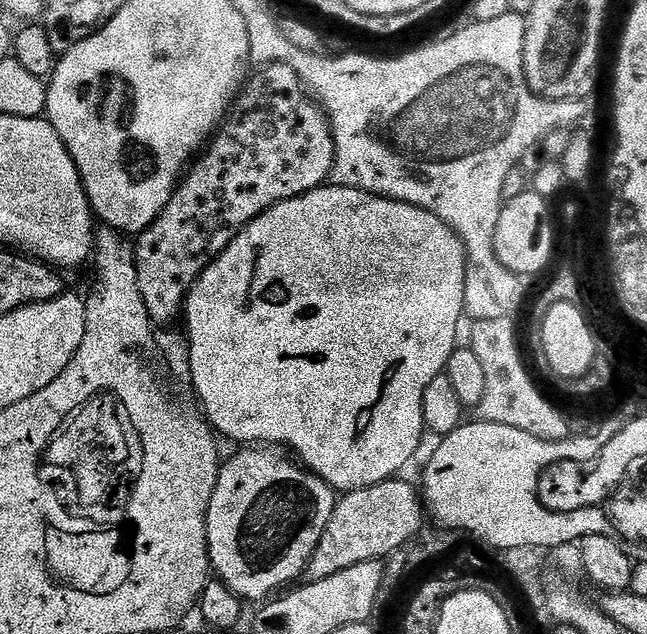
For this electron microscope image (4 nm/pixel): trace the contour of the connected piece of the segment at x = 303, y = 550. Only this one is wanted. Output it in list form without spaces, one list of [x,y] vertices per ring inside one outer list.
[[[248,446],[240,451],[244,452],[238,453],[229,464],[227,461],[221,467],[214,494],[210,498],[208,559],[211,571],[241,601],[264,602],[275,597],[281,590],[295,585],[307,573],[308,563],[318,550],[322,534],[334,514],[338,496],[326,481],[319,480],[291,459],[288,461],[275,456],[272,453],[275,451],[260,446]]]

